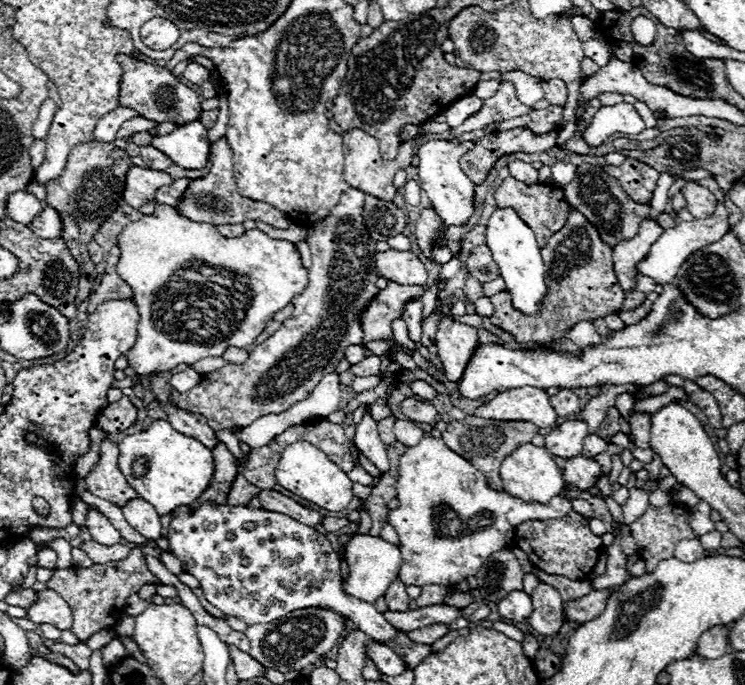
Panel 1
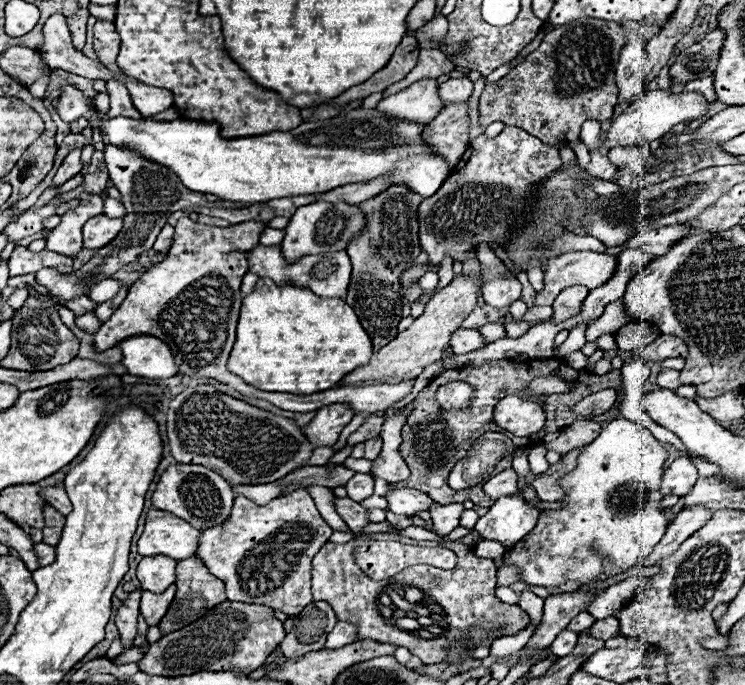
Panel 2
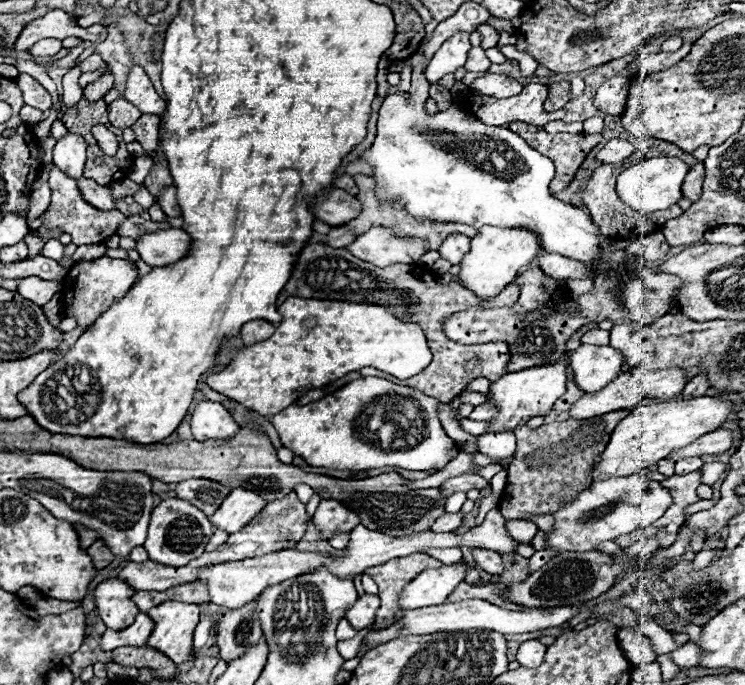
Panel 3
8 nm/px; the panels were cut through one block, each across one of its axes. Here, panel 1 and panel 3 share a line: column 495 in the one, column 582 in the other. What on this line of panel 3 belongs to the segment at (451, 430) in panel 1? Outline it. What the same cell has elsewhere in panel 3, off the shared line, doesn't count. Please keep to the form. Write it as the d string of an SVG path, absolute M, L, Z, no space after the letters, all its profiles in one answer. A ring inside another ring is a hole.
M630 410L608 412L588 420L564 420L542 424L532 430L528 424L516 426L518 448L508 466L508 486L500 498L500 512L506 520L522 520L530 514L548 514L560 508L562 498L574 498L580 490L592 484L592 468L602 456L612 430L628 416Z

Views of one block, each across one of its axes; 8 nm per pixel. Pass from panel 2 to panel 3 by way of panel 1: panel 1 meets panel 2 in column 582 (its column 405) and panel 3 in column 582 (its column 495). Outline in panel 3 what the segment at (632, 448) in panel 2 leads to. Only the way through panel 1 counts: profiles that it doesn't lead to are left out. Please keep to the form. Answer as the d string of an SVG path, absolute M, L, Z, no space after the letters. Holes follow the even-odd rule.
M644 468L640 474L624 478L602 478L578 492L574 500L562 504L554 512L554 530L546 532L544 548L556 550L556 554L592 552L604 540L616 540L622 534L632 534L656 522L668 510L668 504L672 504L672 494L662 488L660 482L650 480L648 472L650 470Z

